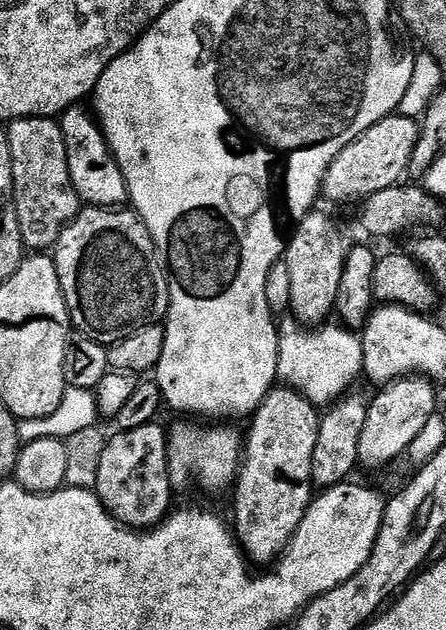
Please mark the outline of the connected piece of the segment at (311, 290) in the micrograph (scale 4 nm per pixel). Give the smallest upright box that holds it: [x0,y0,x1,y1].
[284,213,348,329]

